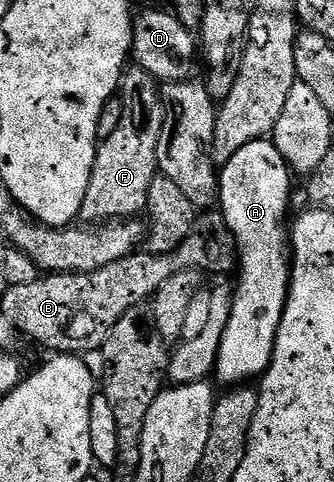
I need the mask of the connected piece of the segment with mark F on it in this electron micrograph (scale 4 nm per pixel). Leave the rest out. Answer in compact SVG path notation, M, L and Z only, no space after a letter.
M128 67L121 81L121 99L124 106L121 122L117 130L96 147L89 190L85 190L81 216L91 226L138 217L147 207L149 188L159 172L157 146L167 120L160 81L141 67Z

